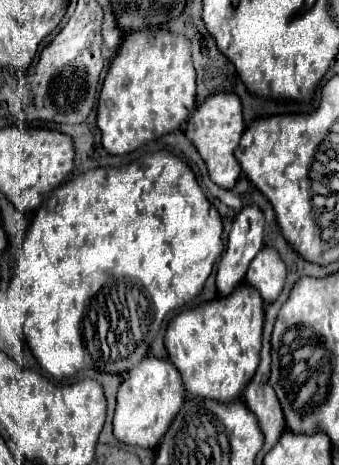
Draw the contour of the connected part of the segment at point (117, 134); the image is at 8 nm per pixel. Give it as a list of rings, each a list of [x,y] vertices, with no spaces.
[[[140,30],[136,34],[128,34],[116,58],[112,60],[104,86],[100,90],[98,128],[102,132],[102,146],[106,152],[118,156],[134,152],[142,144],[178,130],[188,120],[194,108],[196,108],[196,72],[192,66],[190,42],[180,34],[164,30],[152,34],[148,34],[148,30],[146,32]]]

